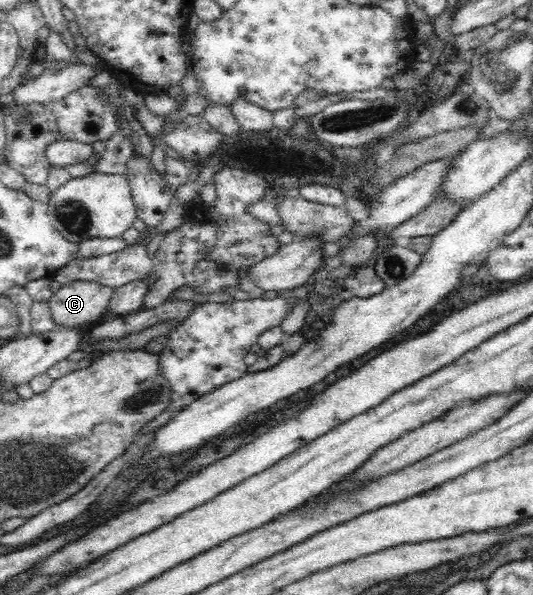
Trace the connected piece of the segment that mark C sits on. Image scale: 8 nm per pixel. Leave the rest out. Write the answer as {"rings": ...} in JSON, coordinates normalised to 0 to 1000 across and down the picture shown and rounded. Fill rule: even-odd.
{"rings":[[[141,471],[116,477],[90,506],[99,539],[109,548],[159,548],[201,523],[218,487],[174,472]]]}

